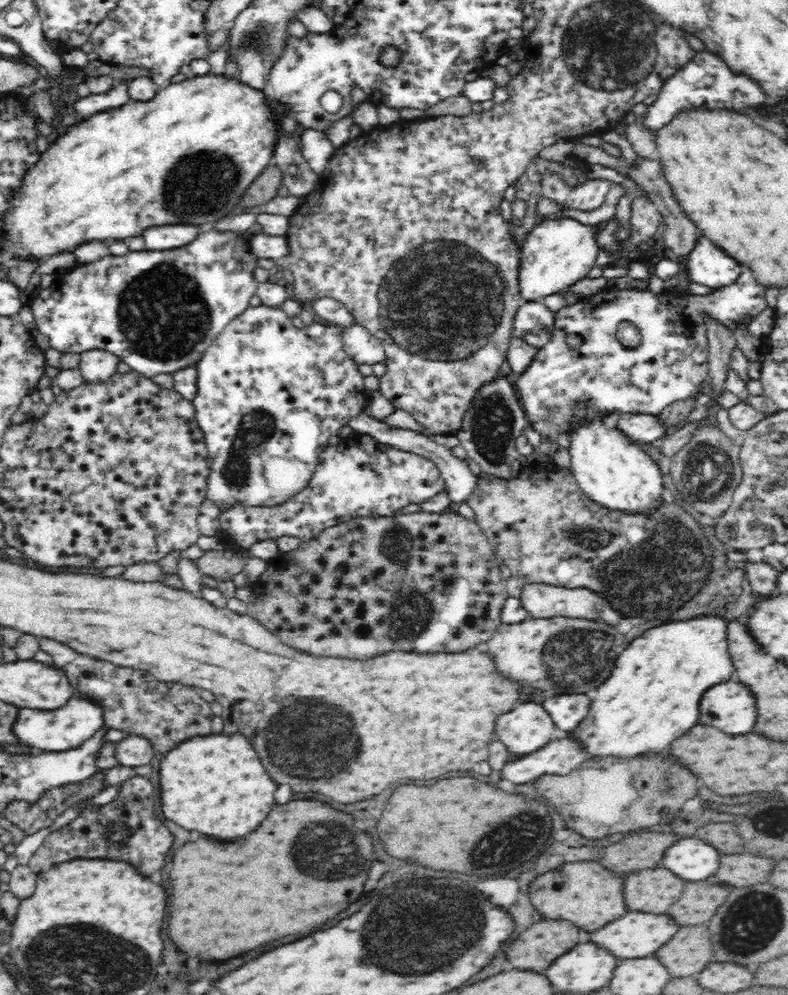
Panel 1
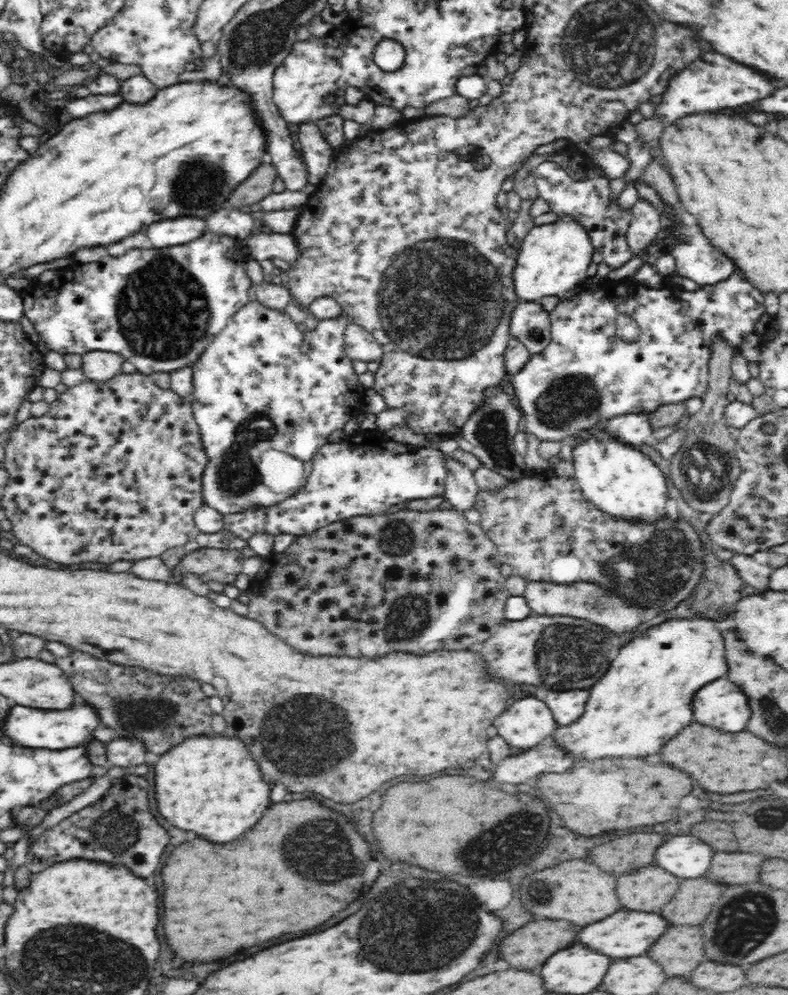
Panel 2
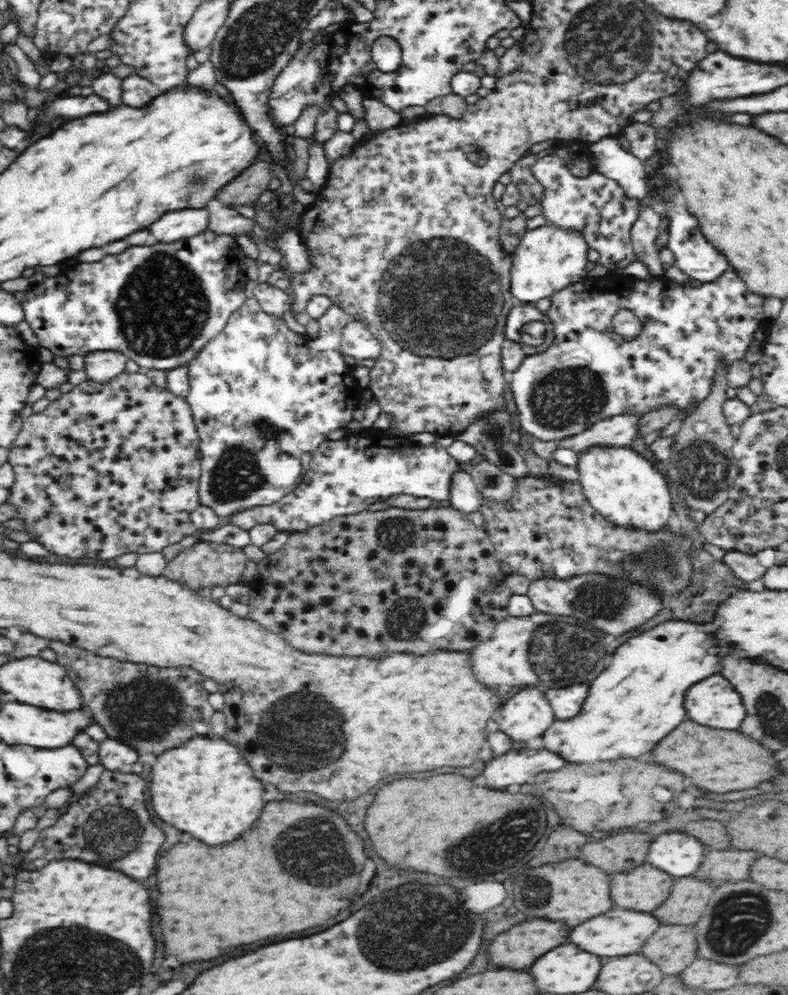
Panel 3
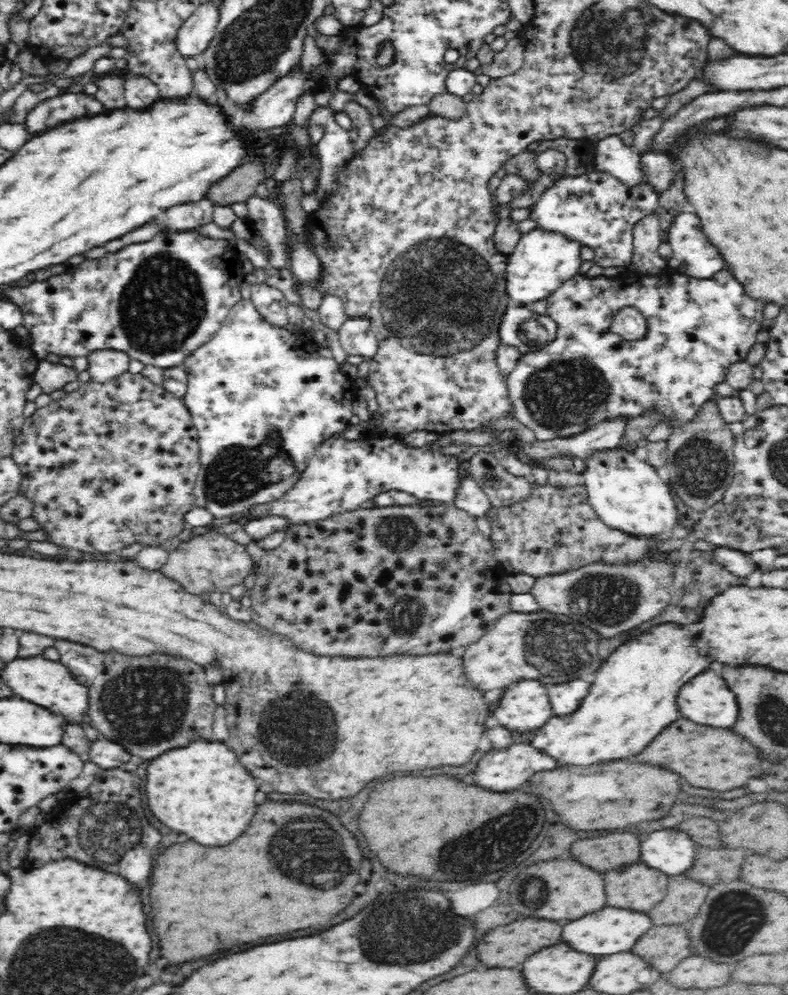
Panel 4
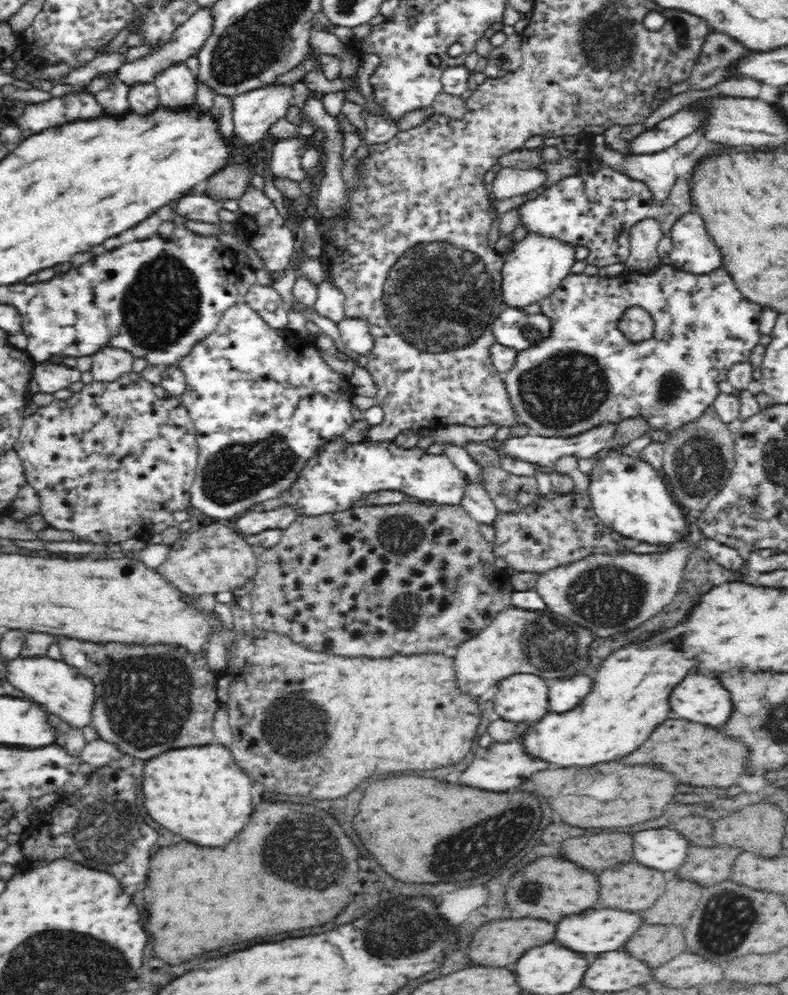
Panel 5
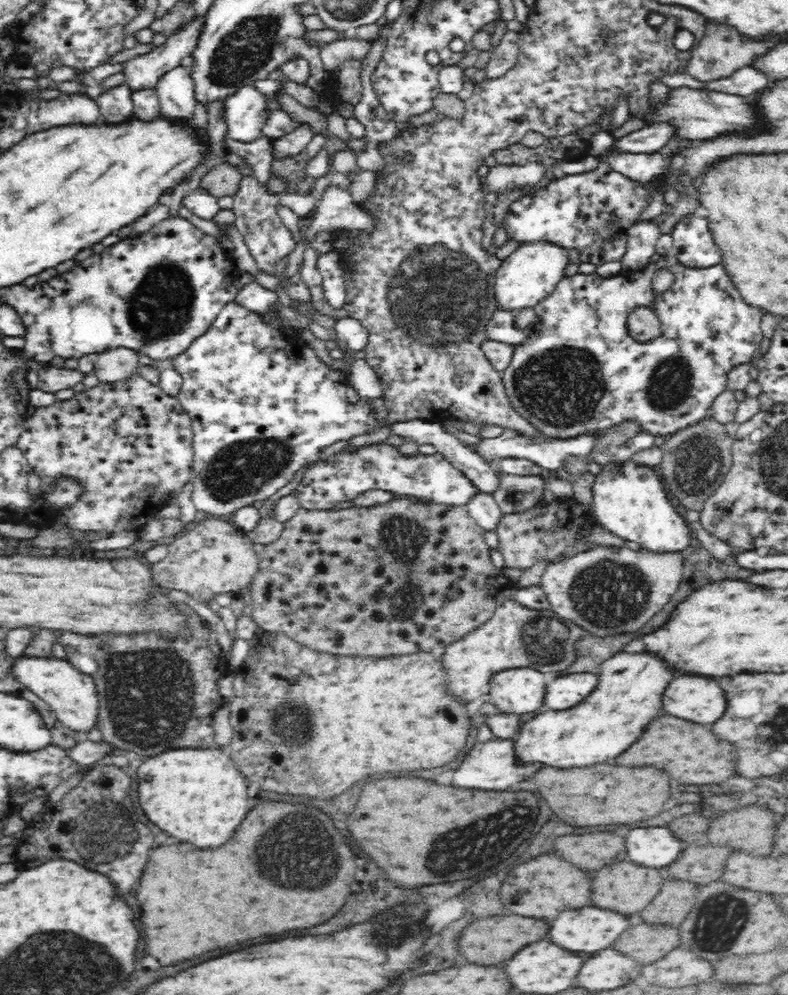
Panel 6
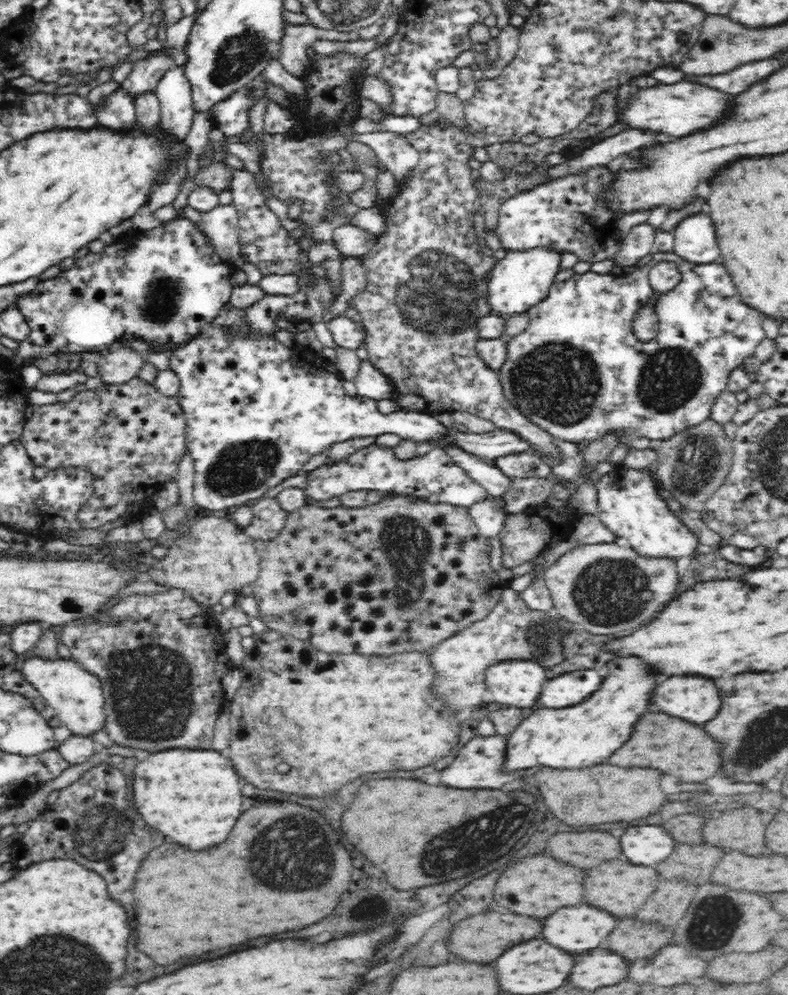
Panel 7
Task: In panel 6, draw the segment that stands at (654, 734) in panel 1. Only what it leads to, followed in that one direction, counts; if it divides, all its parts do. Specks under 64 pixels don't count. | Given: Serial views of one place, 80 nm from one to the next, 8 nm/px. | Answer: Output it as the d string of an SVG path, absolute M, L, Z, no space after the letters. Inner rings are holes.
M618 654L606 660L598 692L594 690L582 704L570 710L540 712L520 726L514 740L516 766L540 762L552 768L568 768L614 758L636 740L644 722L658 714L660 690L664 690L672 678L672 674L664 672L668 672L668 666L656 662L656 658L648 658L648 654Z

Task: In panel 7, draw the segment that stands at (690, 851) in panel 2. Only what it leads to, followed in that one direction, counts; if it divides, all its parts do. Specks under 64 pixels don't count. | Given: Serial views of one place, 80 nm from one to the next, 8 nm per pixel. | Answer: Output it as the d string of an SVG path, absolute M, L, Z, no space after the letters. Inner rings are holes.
M630 826L620 836L622 854L632 864L652 866L662 862L674 846L675 840L661 826Z

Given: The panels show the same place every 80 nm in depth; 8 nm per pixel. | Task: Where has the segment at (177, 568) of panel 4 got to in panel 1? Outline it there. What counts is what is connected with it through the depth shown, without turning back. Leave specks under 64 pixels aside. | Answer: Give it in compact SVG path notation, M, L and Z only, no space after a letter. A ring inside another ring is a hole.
M225 549L204 551L193 562L200 574L212 576L216 581L232 581L236 574L242 572L245 559L240 551Z

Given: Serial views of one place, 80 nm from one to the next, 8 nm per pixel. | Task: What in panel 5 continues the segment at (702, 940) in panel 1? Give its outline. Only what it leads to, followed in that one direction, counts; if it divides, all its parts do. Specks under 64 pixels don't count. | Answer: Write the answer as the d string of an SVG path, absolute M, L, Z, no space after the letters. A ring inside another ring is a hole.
M642 926L624 944L624 950L646 962L648 966L658 966L668 962L678 952L686 950L682 928L674 926Z

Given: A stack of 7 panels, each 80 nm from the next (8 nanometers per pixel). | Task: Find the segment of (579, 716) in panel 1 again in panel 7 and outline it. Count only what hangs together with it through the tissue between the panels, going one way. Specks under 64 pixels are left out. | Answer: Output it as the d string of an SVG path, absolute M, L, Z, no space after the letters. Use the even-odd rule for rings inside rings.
M574 670L552 678L540 692L540 704L548 708L564 708L584 702L594 694L604 678L596 670Z

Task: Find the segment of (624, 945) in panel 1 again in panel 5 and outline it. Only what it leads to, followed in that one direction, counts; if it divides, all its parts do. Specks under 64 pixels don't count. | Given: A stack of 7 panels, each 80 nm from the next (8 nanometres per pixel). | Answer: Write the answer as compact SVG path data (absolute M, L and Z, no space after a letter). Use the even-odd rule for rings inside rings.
M590 908L590 910L584 910L580 914L568 914L568 916L562 916L560 922L556 924L556 932L554 932L554 938L558 944L574 950L574 952L608 952L608 950L616 950L620 948L626 938L640 926L640 918L636 914L628 914L628 912L622 912L622 910L608 910L608 908Z

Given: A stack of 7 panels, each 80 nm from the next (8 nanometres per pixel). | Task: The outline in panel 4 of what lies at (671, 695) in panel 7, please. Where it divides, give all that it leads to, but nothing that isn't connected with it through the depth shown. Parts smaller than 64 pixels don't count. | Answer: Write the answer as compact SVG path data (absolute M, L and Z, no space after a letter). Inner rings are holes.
M702 672L688 680L676 694L676 706L682 718L688 718L696 724L726 728L736 720L736 700L732 698L732 692L724 686L724 680L712 672Z

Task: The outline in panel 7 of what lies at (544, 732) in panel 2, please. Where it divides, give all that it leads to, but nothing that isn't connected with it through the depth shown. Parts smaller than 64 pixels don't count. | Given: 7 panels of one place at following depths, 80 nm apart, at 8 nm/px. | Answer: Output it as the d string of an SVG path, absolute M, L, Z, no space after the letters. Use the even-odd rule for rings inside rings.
M500 659L485 670L494 701L506 707L528 708L535 704L544 678L544 666L532 659Z

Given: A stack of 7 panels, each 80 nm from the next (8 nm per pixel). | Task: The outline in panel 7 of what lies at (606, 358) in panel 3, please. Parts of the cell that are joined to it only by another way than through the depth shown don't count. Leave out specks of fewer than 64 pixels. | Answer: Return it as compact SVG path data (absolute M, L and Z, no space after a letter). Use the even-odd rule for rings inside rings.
M672 250L668 252L653 251L652 260L643 268L637 268L632 273L614 275L612 273L595 274L590 271L586 272L586 274L576 274L568 280L554 283L548 289L546 298L527 310L529 321L526 325L526 330L520 335L514 335L506 343L504 362L497 370L503 393L515 409L518 409L526 418L548 431L568 447L573 445L574 447L582 448L589 442L600 440L600 438L604 438L608 434L616 436L620 446L622 444L630 444L634 438L668 441L675 434L684 432L684 430L708 420L711 408L714 406L719 394L727 390L728 379L732 370L743 365L744 360L752 356L756 346L766 338L762 327L765 316L742 302L742 297L737 293L736 287L732 282L730 274L722 266L720 260L710 263L687 262ZM658 262L676 262L678 264L682 278L676 288L668 292L658 292L652 288L649 283L649 270ZM650 302L654 314L657 316L658 336L643 342L636 337L632 322L634 322L636 312L640 308L648 306Z

